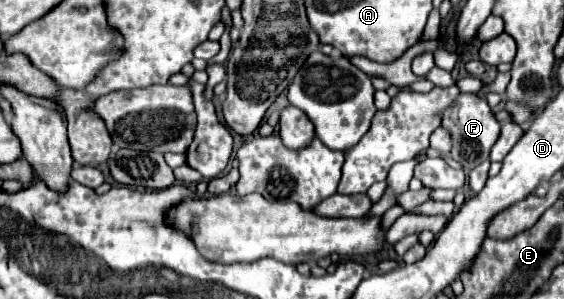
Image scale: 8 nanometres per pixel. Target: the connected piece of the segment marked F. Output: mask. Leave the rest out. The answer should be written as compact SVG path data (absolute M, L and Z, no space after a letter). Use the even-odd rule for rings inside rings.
M472 92L458 94L458 98L446 110L442 110L440 118L442 118L442 126L450 132L450 138L452 138L450 156L456 162L460 162L466 172L470 172L480 162L488 160L490 148L494 146L494 142L498 140L498 134L500 134L500 122L496 120L496 116L484 96L472 94Z

